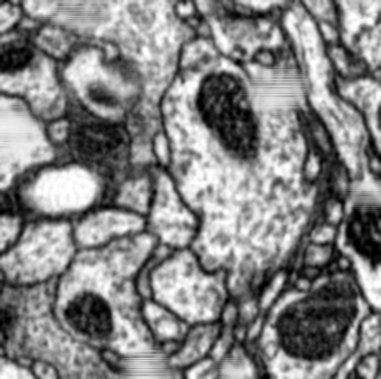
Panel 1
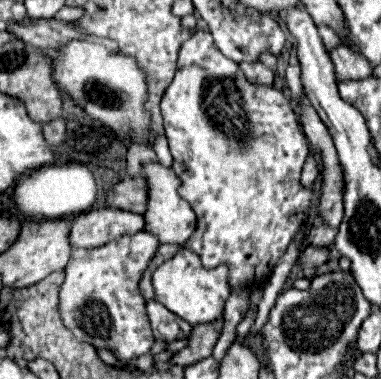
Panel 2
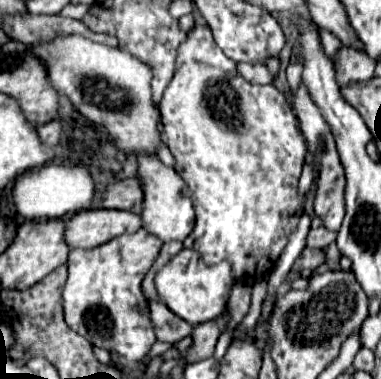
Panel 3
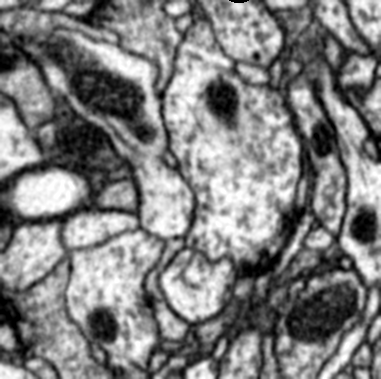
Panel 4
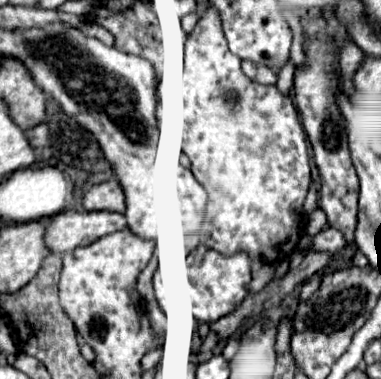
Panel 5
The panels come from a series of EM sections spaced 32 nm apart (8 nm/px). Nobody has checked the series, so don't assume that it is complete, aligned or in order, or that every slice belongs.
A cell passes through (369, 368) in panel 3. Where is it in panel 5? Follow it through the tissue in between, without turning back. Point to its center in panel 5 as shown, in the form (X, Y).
(374, 355)

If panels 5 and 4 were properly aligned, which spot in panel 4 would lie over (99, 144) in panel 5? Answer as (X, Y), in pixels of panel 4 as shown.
(107, 143)

